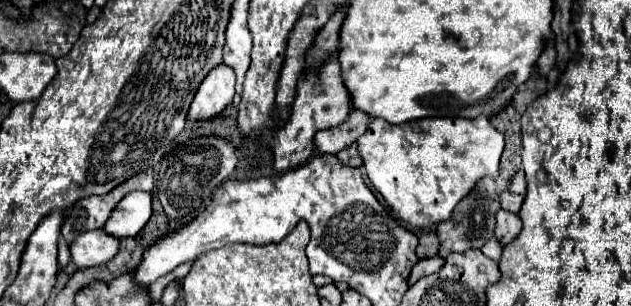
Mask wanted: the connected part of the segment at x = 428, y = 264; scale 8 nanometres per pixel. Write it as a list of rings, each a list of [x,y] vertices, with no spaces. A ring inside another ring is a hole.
[[[435,255],[435,259],[421,259],[421,261],[411,269],[409,285],[413,285],[413,283],[415,283],[419,277],[423,277],[423,275],[431,275],[431,273],[439,271],[439,269],[443,267],[443,263],[445,263],[445,259],[439,257],[439,255]]]

